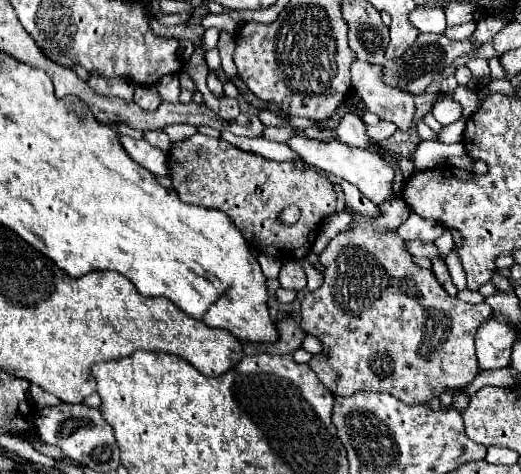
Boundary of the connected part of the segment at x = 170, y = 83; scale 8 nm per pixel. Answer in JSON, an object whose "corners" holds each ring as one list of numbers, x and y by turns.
{"corners":[[178,74,176,76,164,76,158,84,158,94,162,98,162,102,178,102,180,96,180,86,178,86]]}

